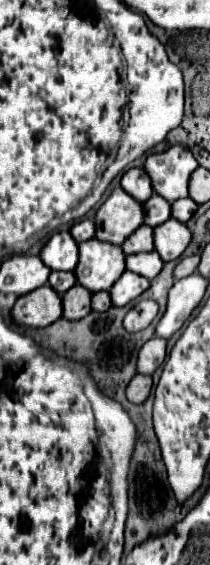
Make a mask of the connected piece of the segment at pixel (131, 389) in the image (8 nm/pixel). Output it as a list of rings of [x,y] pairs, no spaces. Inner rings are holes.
[[[136,374],[136,376],[130,380],[128,388],[126,388],[126,398],[128,398],[128,402],[132,402],[132,404],[142,404],[142,402],[148,398],[150,388],[152,388],[152,378],[150,378],[150,376]]]

